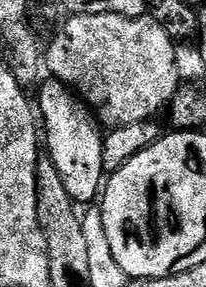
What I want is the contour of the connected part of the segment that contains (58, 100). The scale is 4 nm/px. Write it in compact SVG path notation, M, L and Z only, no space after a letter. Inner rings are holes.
M52 77L46 78L40 84L40 87L41 92L38 93L37 99L35 95L35 103L39 108L40 122L43 124L44 146L45 143L49 146L46 147L47 153L51 157L51 161L55 161L55 169L59 169L59 177L63 177L63 186L67 189L67 193L71 193L73 202L84 205L84 203L91 202L101 191L101 178L103 178L101 170L103 165L102 128L99 126L93 112L85 104L85 100L73 88L65 83L60 83L58 79Z

